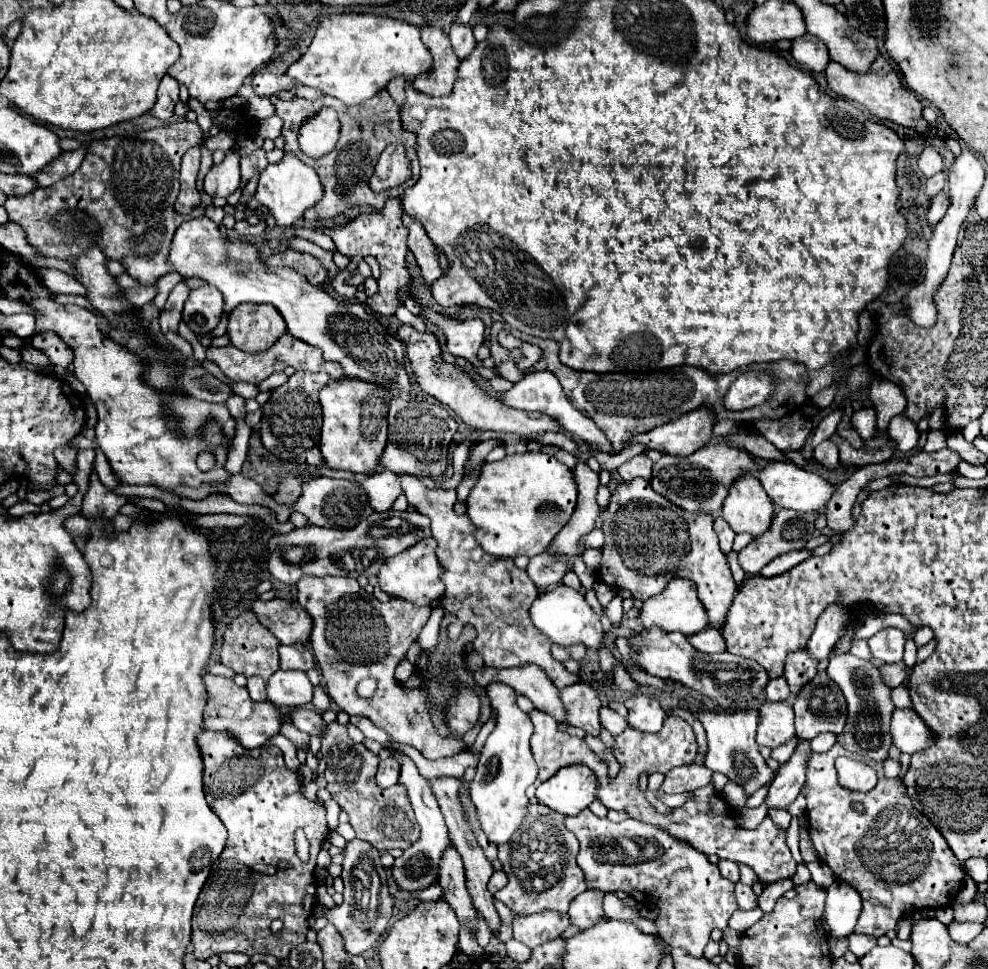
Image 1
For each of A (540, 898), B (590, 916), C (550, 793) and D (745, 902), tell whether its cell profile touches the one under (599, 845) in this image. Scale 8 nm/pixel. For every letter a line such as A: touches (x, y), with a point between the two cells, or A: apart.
A: touches (578, 851)
B: touches (597, 889)
C: touches (578, 813)
D: touches (735, 896)

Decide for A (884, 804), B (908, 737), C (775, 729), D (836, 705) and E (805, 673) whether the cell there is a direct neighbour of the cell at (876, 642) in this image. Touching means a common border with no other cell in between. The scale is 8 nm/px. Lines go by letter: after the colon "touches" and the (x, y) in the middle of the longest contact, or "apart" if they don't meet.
A: apart
B: apart
C: apart
D: apart
E: apart

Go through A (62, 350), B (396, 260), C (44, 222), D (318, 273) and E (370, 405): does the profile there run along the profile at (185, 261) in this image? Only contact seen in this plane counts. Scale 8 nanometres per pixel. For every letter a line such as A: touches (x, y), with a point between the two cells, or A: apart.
A: apart
B: touches (372, 311)
C: touches (170, 245)
D: touches (292, 268)
E: touches (371, 382)

